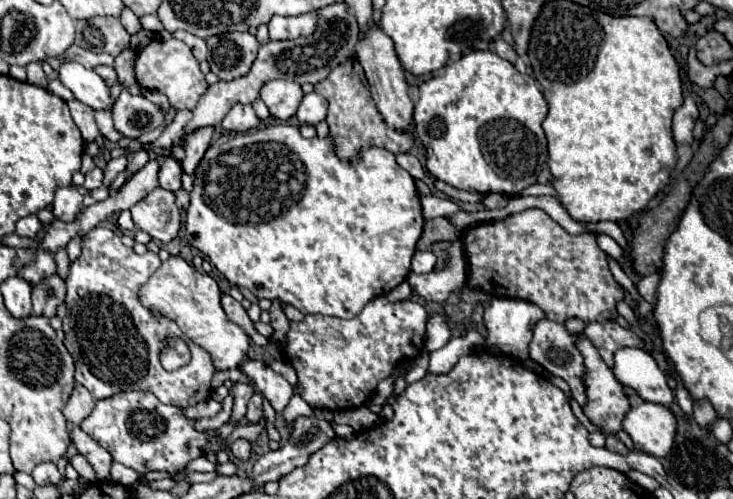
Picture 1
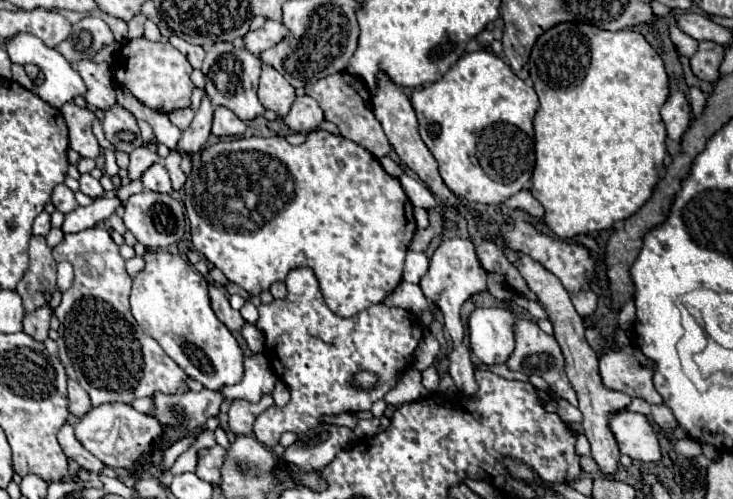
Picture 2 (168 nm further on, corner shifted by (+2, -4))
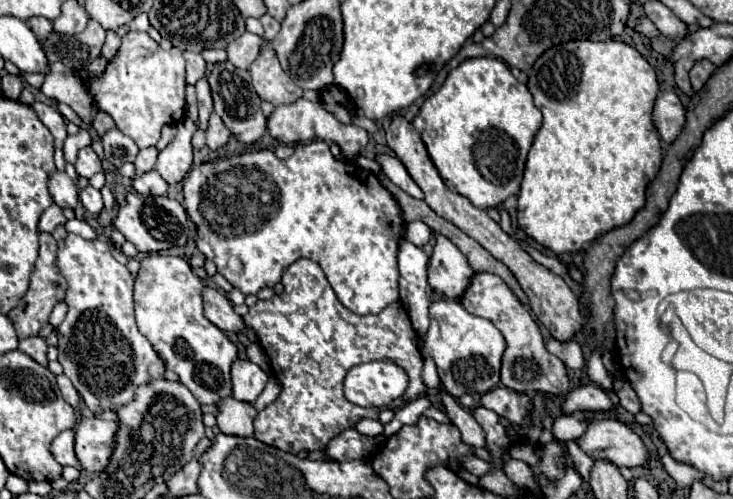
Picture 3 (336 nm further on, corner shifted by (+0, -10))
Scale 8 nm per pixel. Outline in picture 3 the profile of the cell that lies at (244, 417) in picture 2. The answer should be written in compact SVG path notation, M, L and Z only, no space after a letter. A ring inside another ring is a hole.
M232 397L222 399L216 403L218 413L216 413L216 423L222 433L226 435L238 435L238 437L252 437L254 427L252 421L256 417L256 409L250 403L240 403Z

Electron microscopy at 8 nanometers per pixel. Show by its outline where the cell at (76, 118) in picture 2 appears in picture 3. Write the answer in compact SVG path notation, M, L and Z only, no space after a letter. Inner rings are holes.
M84 147L78 151L78 159L76 159L74 167L76 167L76 173L86 179L90 179L94 173L102 171L102 163L92 147Z

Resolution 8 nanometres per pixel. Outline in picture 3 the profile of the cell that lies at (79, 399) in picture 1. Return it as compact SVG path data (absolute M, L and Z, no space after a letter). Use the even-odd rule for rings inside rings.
M58 375L56 383L58 383L58 389L60 389L62 397L66 399L66 403L70 403L72 407L76 407L78 401L80 401L80 397L78 397L78 391L74 389L74 385L70 383L70 379L66 375Z

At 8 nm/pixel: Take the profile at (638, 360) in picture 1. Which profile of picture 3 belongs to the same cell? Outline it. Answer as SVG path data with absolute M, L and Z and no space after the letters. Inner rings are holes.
M596 385L578 387L564 395L564 401L560 405L560 413L570 415L574 411L608 411L612 409L612 401L606 391L602 391Z

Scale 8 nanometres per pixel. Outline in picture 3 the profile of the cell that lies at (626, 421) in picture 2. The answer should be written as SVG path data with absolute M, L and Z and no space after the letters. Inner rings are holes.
M592 419L582 437L574 439L594 461L610 461L616 467L638 467L646 461L642 439L622 421Z

